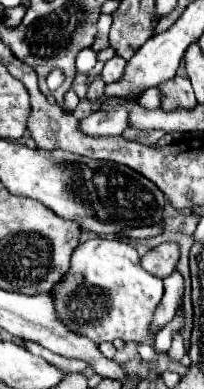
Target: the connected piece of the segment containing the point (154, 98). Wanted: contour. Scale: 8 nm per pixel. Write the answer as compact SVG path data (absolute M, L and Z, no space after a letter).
M150 88L144 96L140 96L140 100L138 100L142 106L146 106L146 108L158 108L160 106L160 102L162 102L162 96L160 96L160 90L158 88Z

